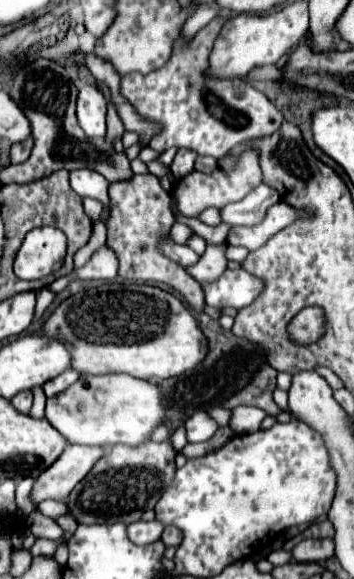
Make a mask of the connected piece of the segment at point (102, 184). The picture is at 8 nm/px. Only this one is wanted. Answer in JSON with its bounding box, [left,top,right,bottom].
[70,168,109,216]

